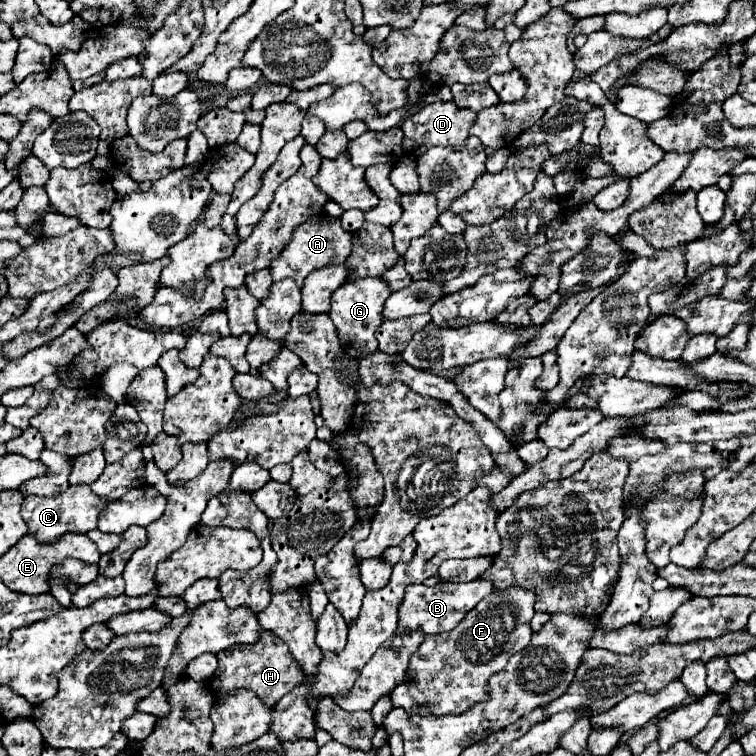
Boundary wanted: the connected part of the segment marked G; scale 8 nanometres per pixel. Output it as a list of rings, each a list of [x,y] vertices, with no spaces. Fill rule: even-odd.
[[[364,279],[364,281],[350,281],[344,283],[340,289],[332,293],[332,307],[328,311],[330,319],[334,321],[338,329],[338,339],[344,347],[344,351],[354,359],[364,359],[368,353],[378,351],[378,341],[374,337],[376,329],[382,325],[380,309],[384,301],[388,299],[388,285],[384,285],[384,279]]]

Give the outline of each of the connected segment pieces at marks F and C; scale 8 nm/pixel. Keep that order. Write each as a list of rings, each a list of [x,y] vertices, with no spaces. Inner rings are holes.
[[[512,585],[500,593],[484,597],[484,601],[468,611],[452,631],[428,635],[416,651],[416,657],[410,659],[408,669],[412,673],[412,683],[408,687],[398,685],[392,691],[392,705],[418,715],[448,715],[462,713],[470,705],[486,701],[488,677],[504,669],[508,659],[522,651],[532,637],[530,621],[534,615],[534,603],[536,595]]]
[[[70,485],[68,491],[62,495],[52,495],[52,497],[36,497],[28,495],[24,497],[22,503],[22,513],[24,521],[28,525],[28,533],[34,535],[40,543],[54,543],[60,539],[64,533],[88,533],[96,529],[96,517],[98,513],[106,507],[108,501],[104,497],[96,497],[88,485]]]

